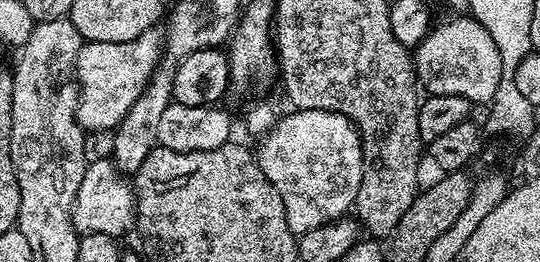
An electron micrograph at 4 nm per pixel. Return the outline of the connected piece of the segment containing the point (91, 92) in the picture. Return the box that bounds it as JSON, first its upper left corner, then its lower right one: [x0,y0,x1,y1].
[75,29,163,132]

